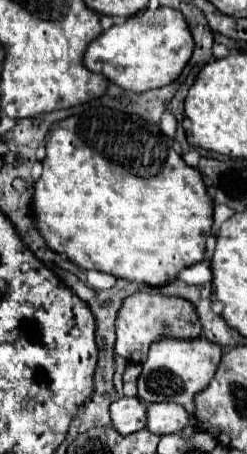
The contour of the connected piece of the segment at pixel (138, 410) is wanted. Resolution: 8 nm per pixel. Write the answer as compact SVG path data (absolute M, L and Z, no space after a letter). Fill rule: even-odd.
M118 398L110 406L110 416L122 436L146 428L146 404L140 398Z

